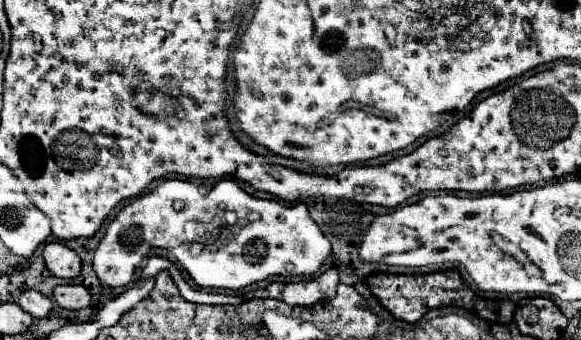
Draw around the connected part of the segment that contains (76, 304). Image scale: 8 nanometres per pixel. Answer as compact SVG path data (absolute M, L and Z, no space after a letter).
M77 284L57 286L53 290L53 298L61 308L67 308L67 310L81 310L91 304L91 294L87 292L87 288Z

